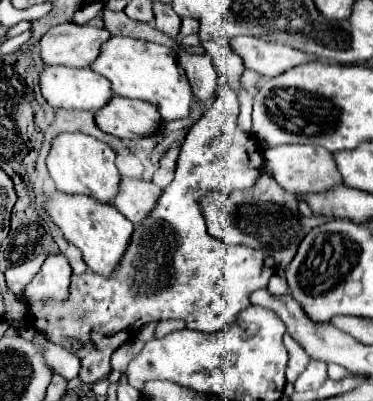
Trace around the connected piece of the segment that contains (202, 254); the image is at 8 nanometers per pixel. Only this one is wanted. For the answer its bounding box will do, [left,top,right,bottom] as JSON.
[30,88,274,384]

